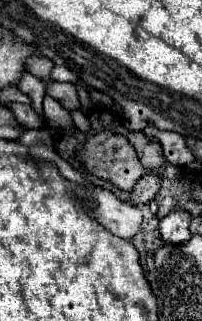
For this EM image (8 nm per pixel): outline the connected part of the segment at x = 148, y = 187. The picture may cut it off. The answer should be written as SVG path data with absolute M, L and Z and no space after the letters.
M146 174L136 182L130 196L120 196L120 200L126 200L132 204L148 204L156 196L158 188L160 188L160 180L156 180L156 174Z

